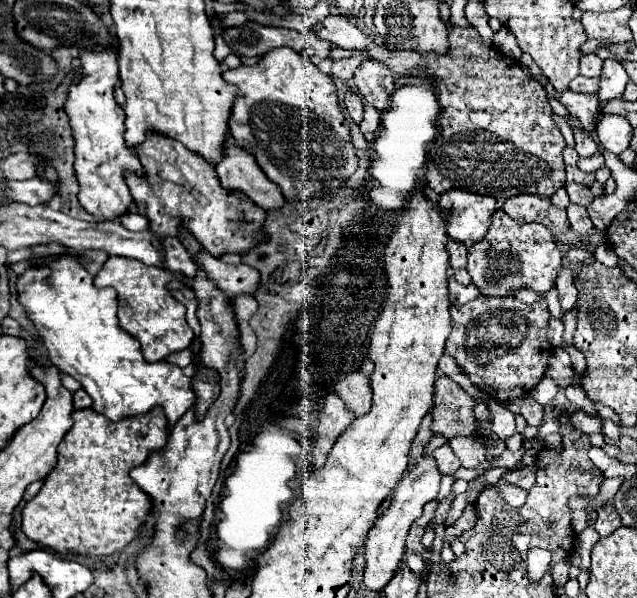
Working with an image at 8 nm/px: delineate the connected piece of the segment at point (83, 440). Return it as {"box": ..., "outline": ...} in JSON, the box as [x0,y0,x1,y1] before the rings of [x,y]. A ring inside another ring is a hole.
{"box":[22,408,167,556],"outline":[[[80,408],[72,412],[72,420],[72,428],[66,432],[58,446],[56,466],[44,478],[40,492],[22,510],[22,532],[30,540],[56,552],[74,550],[78,554],[90,556],[112,554],[128,546],[136,538],[138,530],[146,524],[152,500],[134,484],[134,480],[130,480],[128,472],[136,466],[142,466],[152,452],[166,444],[167,420],[162,408],[152,408],[148,414],[126,416],[118,422],[108,420],[94,408]]]}

